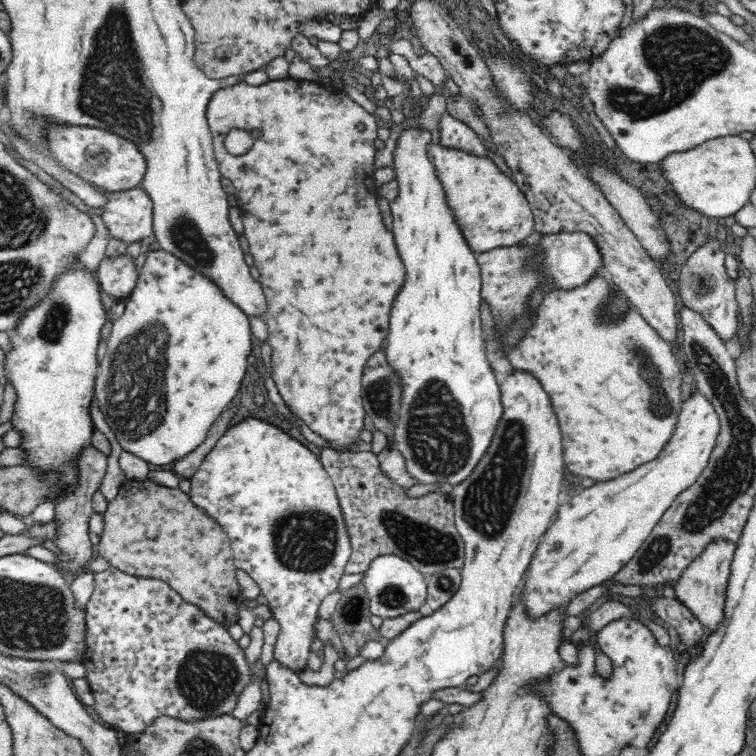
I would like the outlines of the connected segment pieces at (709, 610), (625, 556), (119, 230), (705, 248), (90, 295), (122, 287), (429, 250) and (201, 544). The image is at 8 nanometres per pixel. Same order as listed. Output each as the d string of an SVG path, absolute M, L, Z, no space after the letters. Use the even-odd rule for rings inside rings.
M714 542L698 557L682 574L675 584L675 598L688 606L696 618L703 624L706 635L716 634L724 622L726 608L726 592L730 582L731 565L737 552L737 545L730 542Z
M697 389L692 396L690 395L688 400L683 403L683 410L679 415L679 422L676 425L673 437L670 439L666 448L662 450L660 456L649 462L646 465L639 466L632 472L617 476L614 479L608 479L606 481L600 481L594 484L592 487L582 488L578 494L572 496L568 503L559 506L557 513L550 524L549 528L544 534L544 539L539 542L539 548L534 554L526 572L523 583L520 586L521 591L524 591L526 606L529 607L529 612L534 617L540 616L542 613L553 609L554 607L567 606L569 602L577 595L593 586L598 586L606 580L610 580L632 557L634 557L642 543L647 539L647 536L652 532L652 529L656 526L656 523L662 518L662 515L670 508L672 501L680 494L683 490L686 490L690 485L695 484L695 480L700 476L700 473L706 468L708 461L710 460L714 446L716 446L718 434L721 430L721 419L717 414L715 404L710 401L700 389Z
M139 186L107 193L107 199L101 207L108 238L124 244L150 243L153 236L153 206Z
M716 236L708 237L684 263L678 282L678 294L686 309L701 315L722 340L728 342L742 326L739 322L735 281L726 272L725 256L722 241Z
M76 262L70 273L59 279L53 294L41 306L34 308L16 330L10 334L12 350L6 353L5 375L7 381L16 390L16 403L14 416L10 419L13 428L22 431L24 442L20 447L28 449L30 467L38 467L47 471L54 467L60 469L60 486L50 499L55 500L57 493L66 485L75 483L77 470L73 468L73 458L84 446L90 445L92 428L88 408L94 396L95 378L98 372L96 358L97 349L101 339L100 331L106 320L106 310L101 304L102 298L98 293L98 283L94 279L93 270L83 270L84 266Z
M127 253L112 256L112 260L107 260L105 256L96 272L103 290L111 298L124 299L134 290L136 279L140 274L134 257Z
M412 120L410 124L399 130L396 144L392 151L391 168L395 172L394 179L399 186L399 192L396 200L392 200L392 203L390 203L393 216L393 224L390 228L394 233L394 239L396 239L398 253L401 254L402 262L406 267L407 279L405 286L401 289L401 293L396 297L396 304L394 304L393 308L394 314L392 314L392 322L390 322L390 338L386 340L386 348L384 350L386 350L386 357L388 357L390 365L398 371L398 375L402 377L402 384L406 386L406 390L402 394L402 402L400 402L401 414L400 421L396 423L394 448L404 456L406 469L410 472L410 476L416 478L418 482L423 484L447 482L451 485L457 485L469 477L469 474L474 470L474 467L486 452L497 424L500 422L500 418L502 418L502 404L499 385L495 380L495 373L485 354L485 342L482 338L483 333L480 326L480 308L481 301L483 301L481 297L482 273L477 263L477 253L470 248L466 237L464 237L464 233L462 233L462 227L458 225L457 218L454 217L454 211L450 207L449 198L446 197L446 191L442 187L440 177L438 177L436 165L434 165L432 158L429 156L430 146L433 146L432 130L428 130L426 126L422 128L422 124L419 124L417 120Z
M134 479L125 480L120 486L118 496L108 503L106 512L103 514L104 530L100 537L98 545L98 554L100 557L104 557L112 567L116 567L118 570L131 574L135 577L150 578L160 581L167 582L174 590L186 599L186 602L194 603L199 607L202 607L213 619L220 621L226 628L230 626L237 626L238 622L238 606L243 602L243 597L240 594L239 585L236 578L236 566L234 566L233 553L230 549L230 541L227 540L227 534L223 532L221 528L214 522L211 521L194 503L188 494L182 492L179 487L165 487L150 479L146 479L142 482Z

